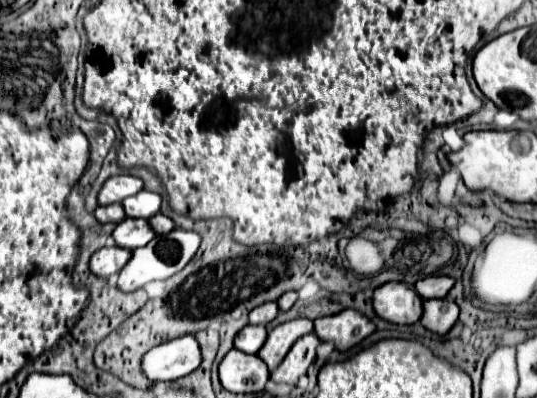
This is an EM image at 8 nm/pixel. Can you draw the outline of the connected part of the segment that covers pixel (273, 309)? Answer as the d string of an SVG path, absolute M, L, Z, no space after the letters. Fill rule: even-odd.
M275 301L263 303L257 309L253 309L253 313L249 313L249 323L253 323L253 325L267 325L277 315L279 315L279 305Z

